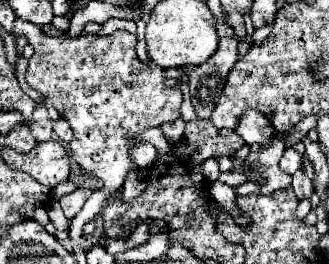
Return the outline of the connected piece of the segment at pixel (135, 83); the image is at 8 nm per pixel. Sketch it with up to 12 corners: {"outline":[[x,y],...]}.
{"outline":[[18,35],[26,83],[104,181],[70,239],[136,167],[126,135],[178,119],[182,93],[136,57],[138,37]]}

